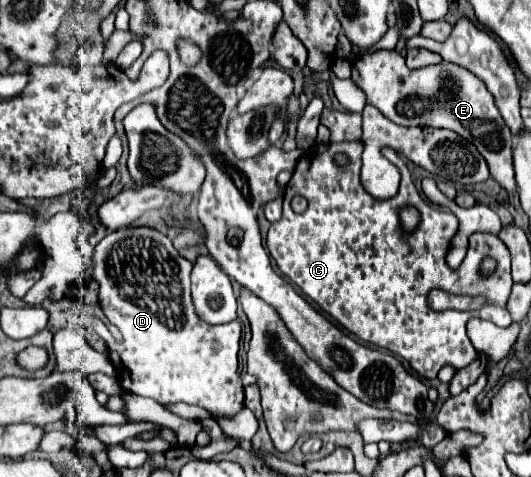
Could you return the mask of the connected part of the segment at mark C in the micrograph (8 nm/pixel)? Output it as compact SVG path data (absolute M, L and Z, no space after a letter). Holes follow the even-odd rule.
M361 141L315 145L303 153L303 157L299 159L299 163L293 171L293 177L285 189L283 217L277 223L273 223L267 233L267 249L283 275L287 275L327 315L331 315L335 321L339 321L347 331L357 335L361 341L371 343L381 349L389 349L395 355L407 359L409 365L425 379L435 379L439 369L445 365L463 369L477 359L477 353L465 333L467 319L481 317L481 319L493 321L497 325L509 325L509 321L511 321L509 311L505 309L505 301L507 301L507 295L511 293L511 285L513 285L509 249L493 233L473 233L469 237L467 257L463 259L461 267L457 271L451 271L443 259L445 259L445 253L449 247L449 239L457 231L457 217L451 211L437 209L435 205L431 205L427 199L423 199L419 195L417 187L411 181L411 173L407 169L405 161L389 147L383 149L383 155L401 173L399 193L391 199L371 197L365 191L365 187L361 185L361 177L359 177L361 153L363 153ZM335 153L349 155L351 163L347 169L335 167L335 163L333 163ZM295 195L303 195L309 201L307 211L301 215L293 213L293 209L289 207L291 197L295 197ZM405 205L413 205L421 211L421 223L415 229L415 233L405 233L400 227L399 210ZM485 257L493 257L493 261L497 261L495 273L489 273L489 275L481 273L481 261ZM431 289L443 289L443 291L455 293L455 295L485 295L489 303L481 311L441 311L441 313L437 313L427 307L427 293Z

